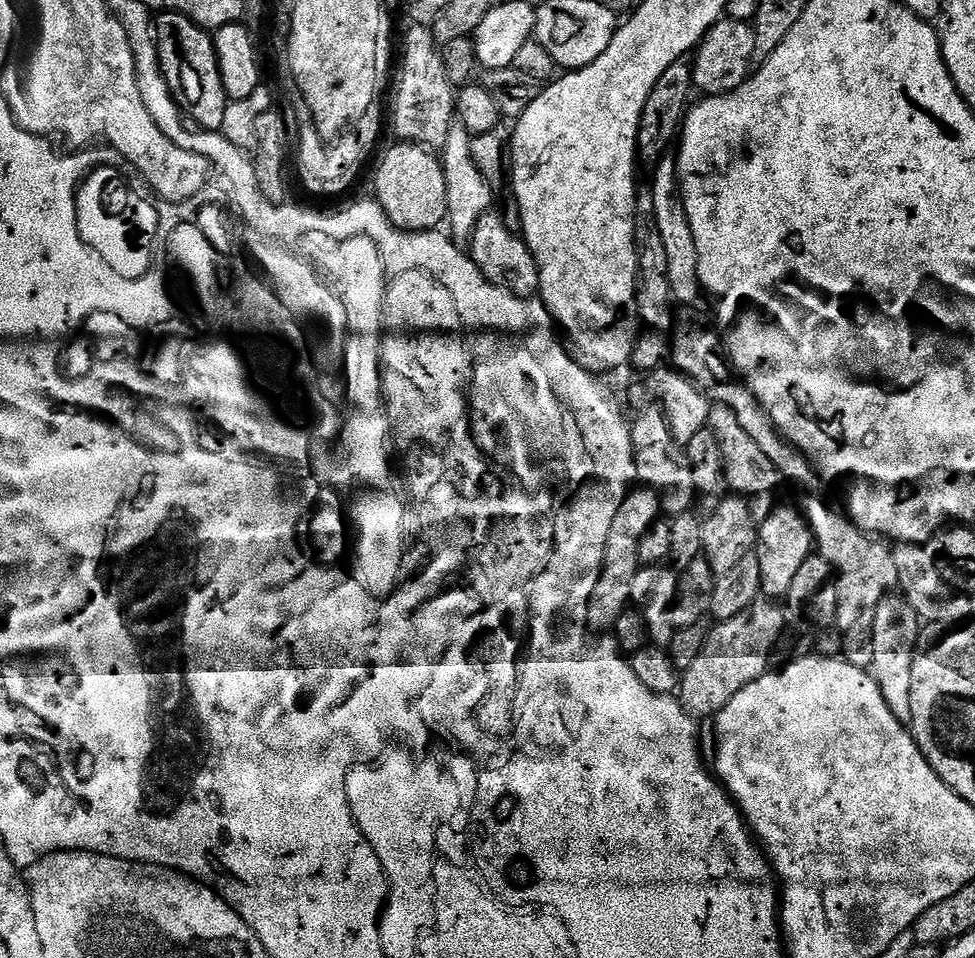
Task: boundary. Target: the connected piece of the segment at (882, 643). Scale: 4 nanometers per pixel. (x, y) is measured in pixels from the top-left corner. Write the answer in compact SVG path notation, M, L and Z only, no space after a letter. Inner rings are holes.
M889 594L878 606L878 614L874 616L872 631L872 667L870 675L873 682L882 690L882 698L886 698L886 706L890 706L890 714L898 718L905 726L911 725L910 685L914 674L914 658L918 651L916 643L920 640L922 621L914 614L908 601L900 594Z

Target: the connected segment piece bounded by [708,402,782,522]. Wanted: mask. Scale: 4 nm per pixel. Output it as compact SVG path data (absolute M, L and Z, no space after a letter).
M716 402L708 410L708 427L713 428L718 438L718 446L722 446L722 462L728 488L737 496L747 498L752 506L752 516L758 522L766 519L774 507L772 495L776 487L782 484L779 470L762 454L759 446L750 439L750 434L742 430L742 422L738 422L738 414L730 410L730 406Z

